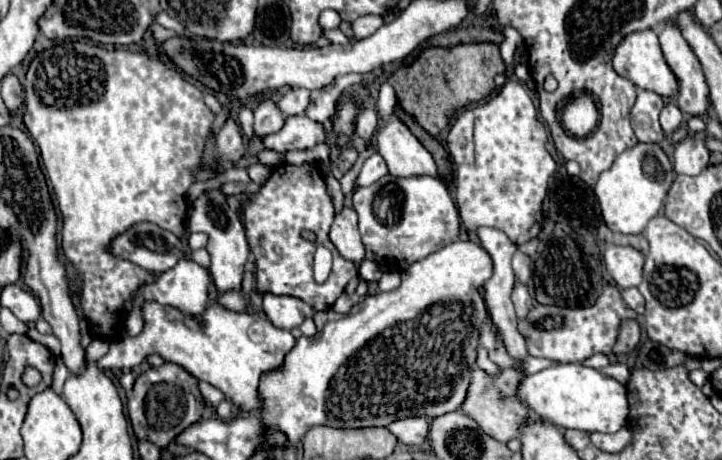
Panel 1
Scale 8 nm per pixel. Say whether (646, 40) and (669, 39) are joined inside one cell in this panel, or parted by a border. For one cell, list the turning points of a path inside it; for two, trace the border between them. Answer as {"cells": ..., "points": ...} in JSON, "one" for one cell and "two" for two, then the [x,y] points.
{"cells":"two","points":[[658,32],[664,58],[670,70],[676,76],[676,80],[678,80],[678,93],[675,98]]}

